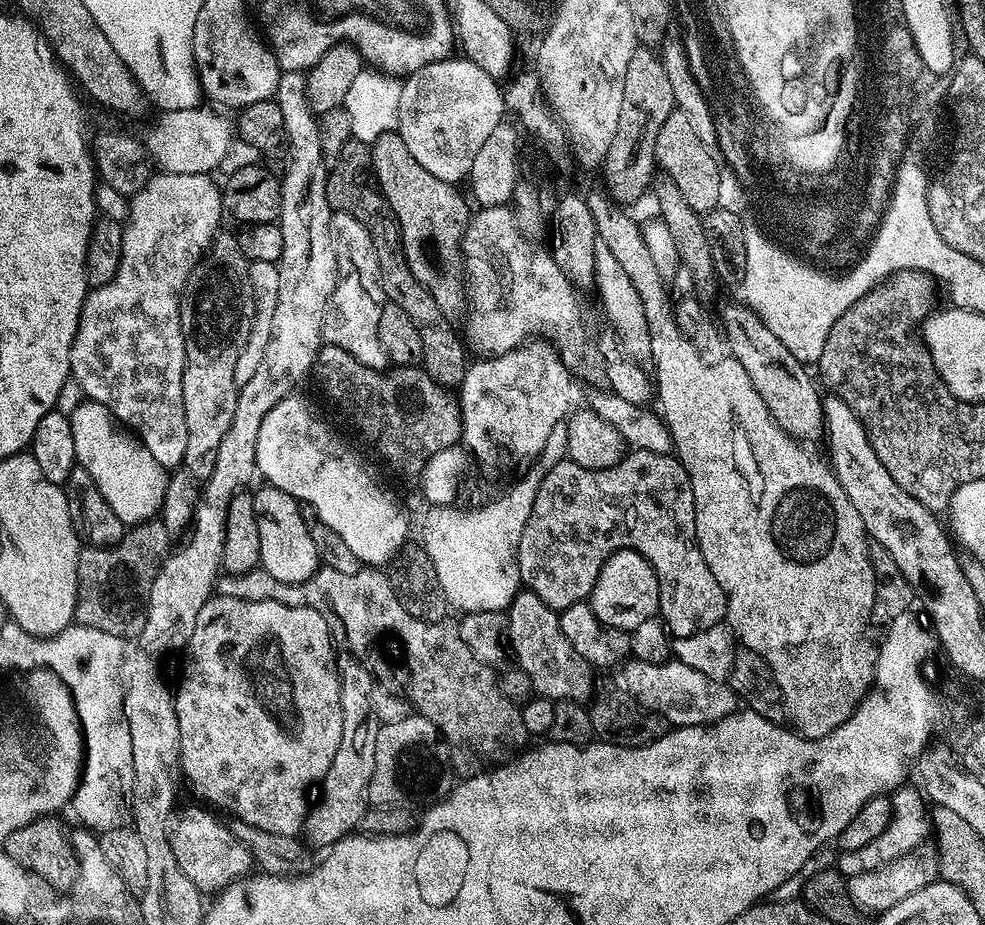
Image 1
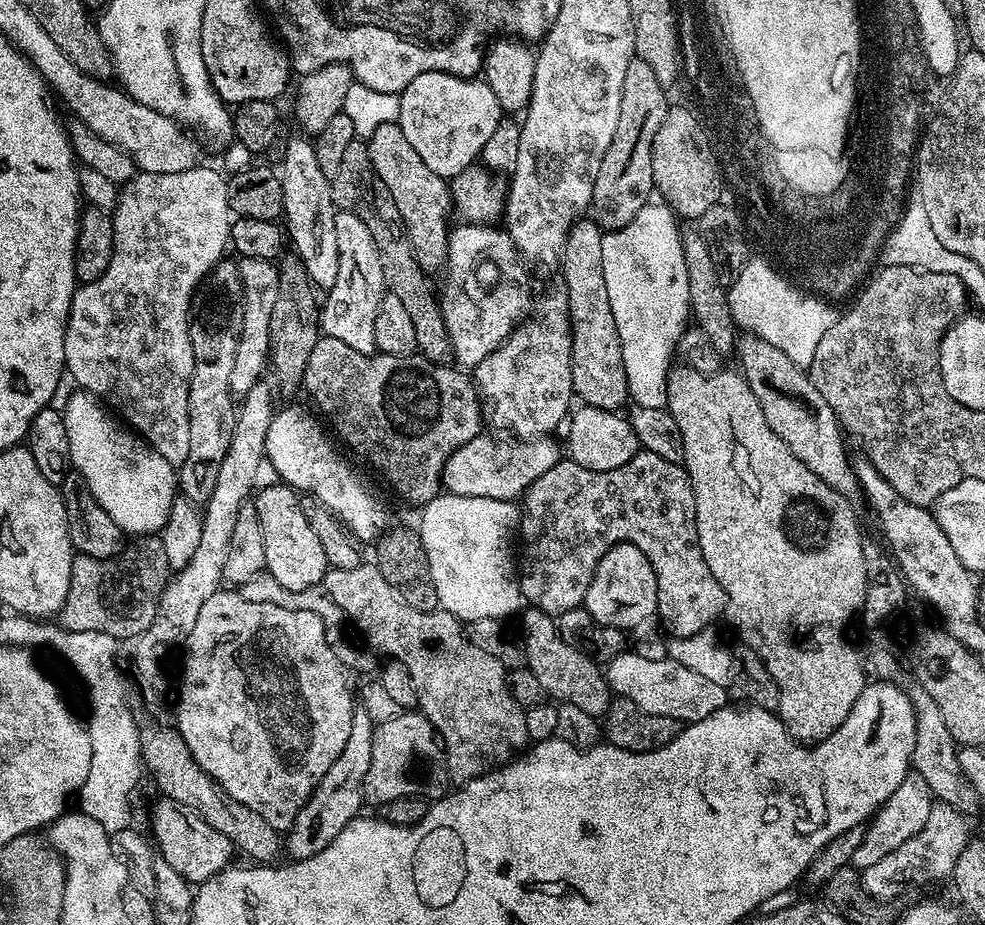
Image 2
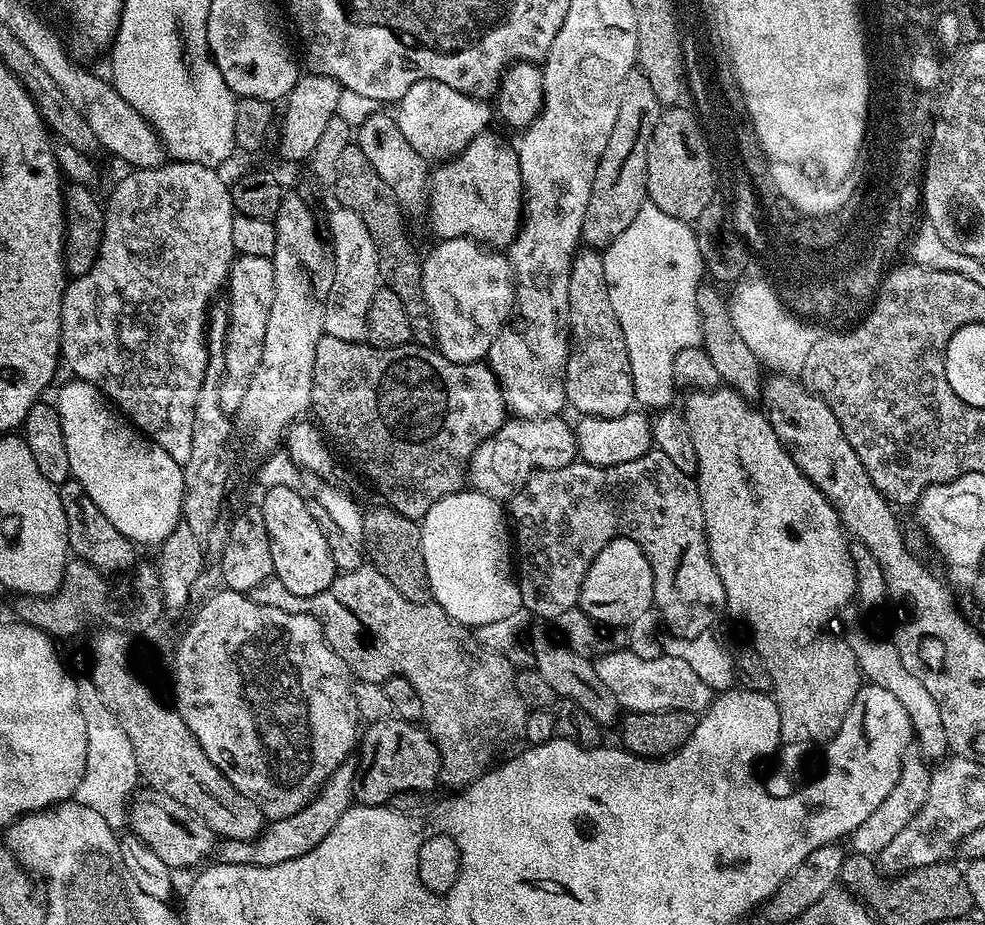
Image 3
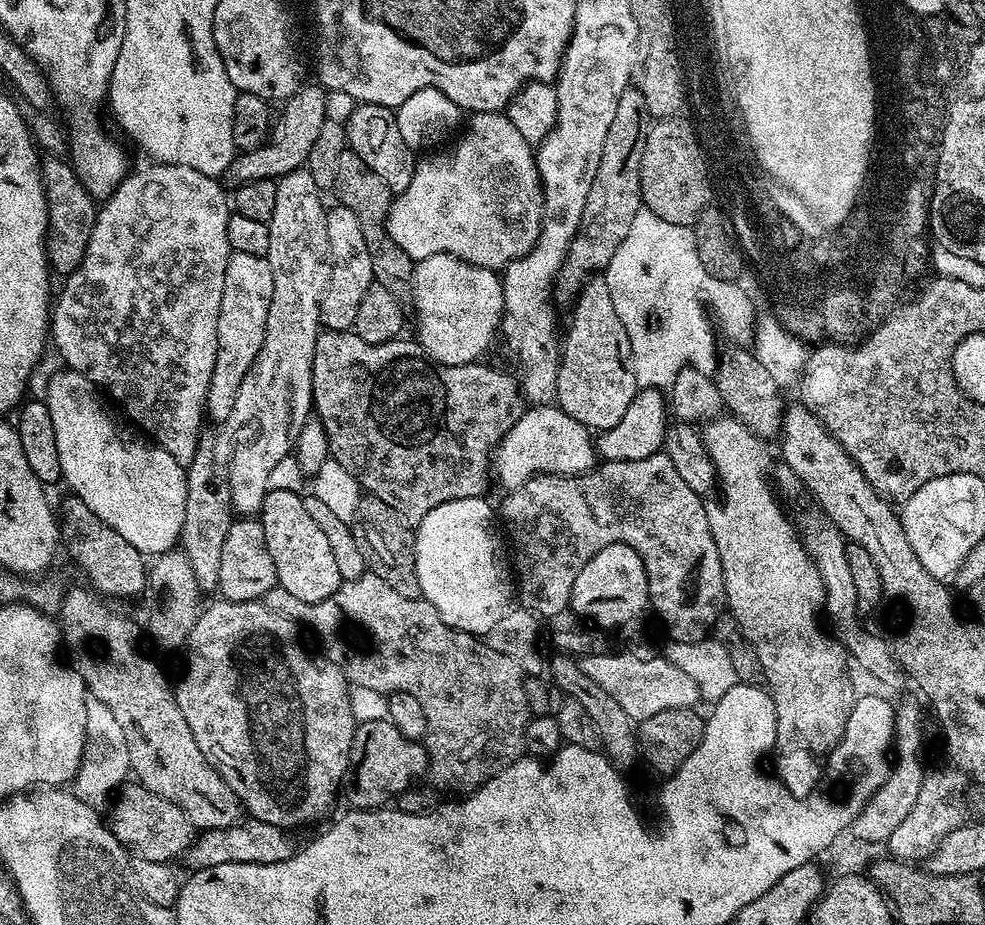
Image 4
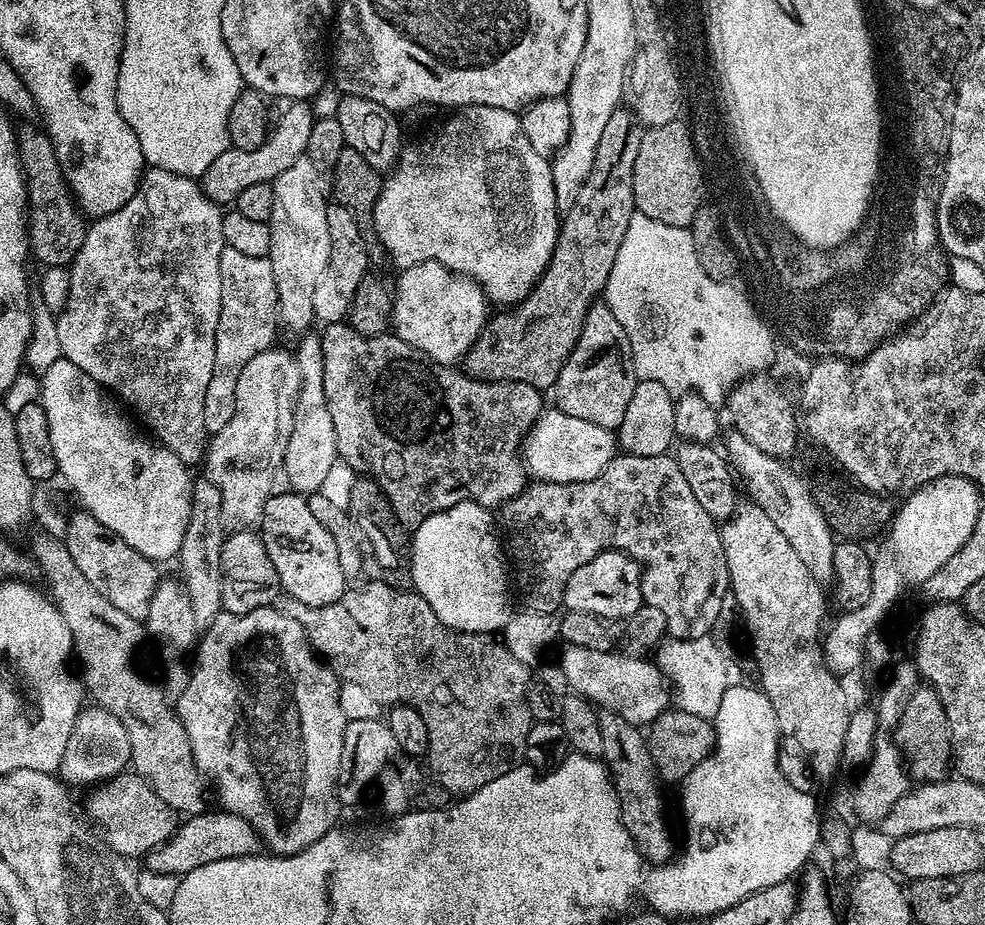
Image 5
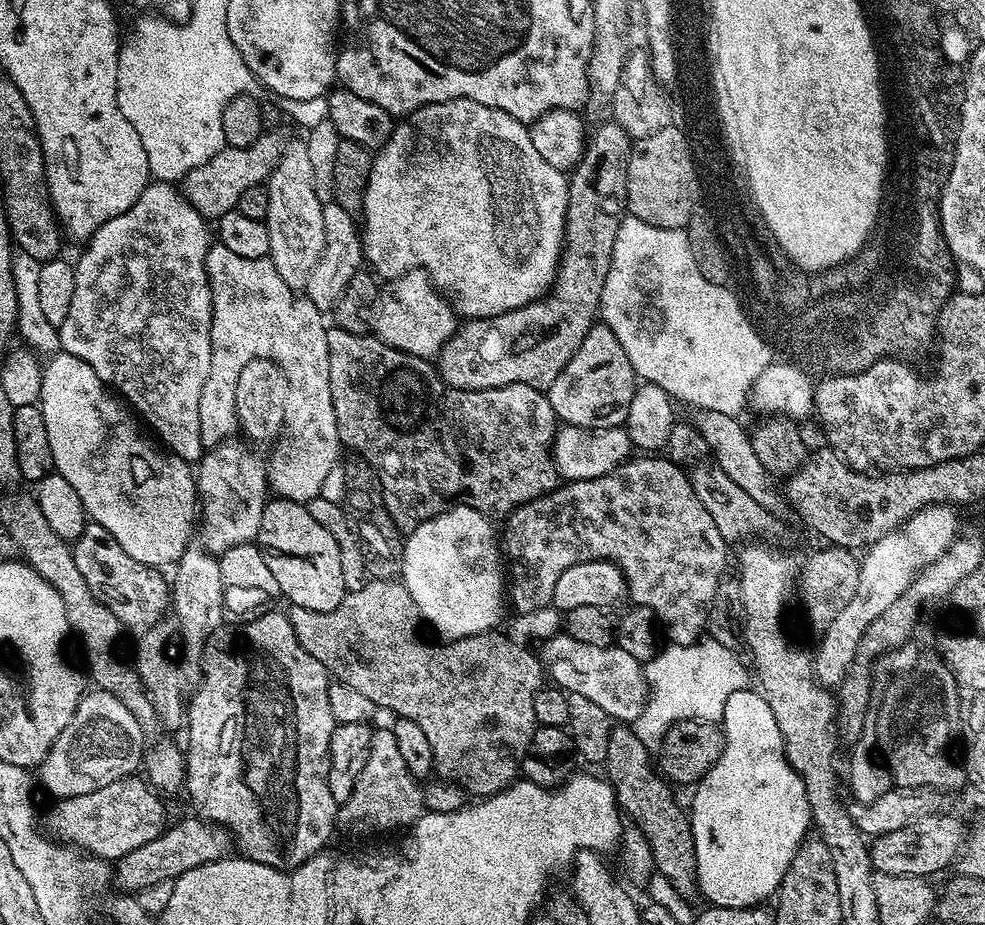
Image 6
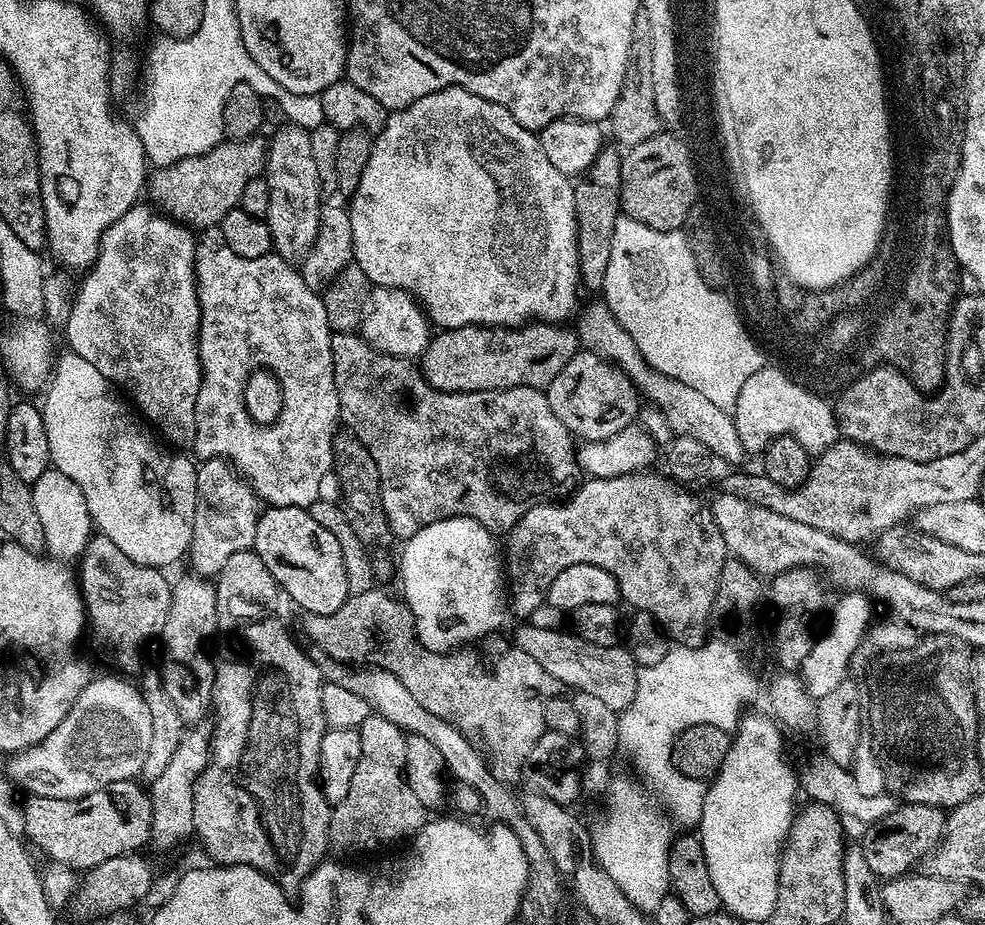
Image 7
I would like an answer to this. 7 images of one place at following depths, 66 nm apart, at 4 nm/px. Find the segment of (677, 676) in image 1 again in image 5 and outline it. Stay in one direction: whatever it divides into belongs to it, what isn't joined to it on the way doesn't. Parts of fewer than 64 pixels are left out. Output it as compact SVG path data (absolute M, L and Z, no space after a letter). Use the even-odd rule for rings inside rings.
M568 646L563 650L560 672L573 693L585 696L601 709L622 714L626 722L637 726L651 725L660 713L669 711L670 685L651 659L630 656L620 650L585 650L582 646Z

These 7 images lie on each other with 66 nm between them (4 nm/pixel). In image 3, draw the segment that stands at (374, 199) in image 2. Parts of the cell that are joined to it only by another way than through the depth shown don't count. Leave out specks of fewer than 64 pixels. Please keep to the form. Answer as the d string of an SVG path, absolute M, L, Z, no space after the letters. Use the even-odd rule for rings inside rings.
M355 142L348 144L346 151L342 153L334 191L336 191L335 203L346 210L354 211L365 222L371 241L374 242L374 249L377 251L379 279L382 281L383 287L398 294L402 306L406 306L406 314L410 318L412 340L425 346L431 345L434 333L432 317L428 314L422 290L421 253L416 253L416 248L412 245L407 230L404 229L406 216L400 205L396 203L390 186L386 186L386 182L382 182L378 170L374 170L374 166L370 166L366 154L362 154L362 150Z

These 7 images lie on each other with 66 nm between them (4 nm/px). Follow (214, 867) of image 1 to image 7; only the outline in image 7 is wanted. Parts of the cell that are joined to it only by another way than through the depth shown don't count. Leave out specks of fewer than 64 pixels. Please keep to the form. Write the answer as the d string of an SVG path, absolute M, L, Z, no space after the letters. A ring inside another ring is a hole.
M135 779L118 781L114 785L116 804L112 801L111 791L90 793L80 800L59 800L58 798L38 797L29 795L28 801L22 804L22 820L24 816L24 832L28 840L44 856L49 856L56 866L69 870L87 870L96 868L110 858L136 854L140 847L152 839L152 798L147 791L139 788Z

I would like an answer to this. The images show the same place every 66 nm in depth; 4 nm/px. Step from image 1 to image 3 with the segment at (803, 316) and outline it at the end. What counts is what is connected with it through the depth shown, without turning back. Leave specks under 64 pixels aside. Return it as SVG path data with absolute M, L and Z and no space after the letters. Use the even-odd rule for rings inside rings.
M766 281L737 283L736 293L728 300L730 318L734 318L734 330L738 330L742 342L750 346L757 360L765 369L776 374L800 374L804 371L806 357L814 347L818 335L817 329L810 324L804 328L792 317L785 316L780 304L776 303L771 286Z

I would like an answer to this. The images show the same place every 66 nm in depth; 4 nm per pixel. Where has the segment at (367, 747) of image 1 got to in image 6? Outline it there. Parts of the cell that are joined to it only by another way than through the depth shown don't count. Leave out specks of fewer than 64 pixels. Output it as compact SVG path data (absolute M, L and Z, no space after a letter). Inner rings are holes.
M188 814L181 824L176 824L173 828L172 825L165 827L160 836L154 838L154 842L146 842L146 846L138 846L138 850L130 850L130 854L115 861L114 884L125 893L135 894L146 886L154 886L154 882L175 882L182 874L186 874L186 870L225 859L233 848L234 841L225 828Z

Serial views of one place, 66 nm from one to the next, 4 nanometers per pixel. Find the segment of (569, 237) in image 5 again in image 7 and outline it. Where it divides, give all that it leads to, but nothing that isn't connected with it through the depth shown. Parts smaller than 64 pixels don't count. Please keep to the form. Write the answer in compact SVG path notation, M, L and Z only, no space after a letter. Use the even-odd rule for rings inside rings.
M605 147L598 158L588 167L586 175L576 184L576 241L580 251L580 270L596 286L603 285L606 274L606 262L610 262L610 242L614 238L614 222L620 211L620 158L621 153L615 147ZM529 322L523 326L489 328L487 326L462 326L437 331L428 341L426 350L418 357L418 367L424 380L439 392L485 392L507 388L538 388L547 390L550 382L562 374L562 366L574 358L578 351L578 336L563 323L546 324Z

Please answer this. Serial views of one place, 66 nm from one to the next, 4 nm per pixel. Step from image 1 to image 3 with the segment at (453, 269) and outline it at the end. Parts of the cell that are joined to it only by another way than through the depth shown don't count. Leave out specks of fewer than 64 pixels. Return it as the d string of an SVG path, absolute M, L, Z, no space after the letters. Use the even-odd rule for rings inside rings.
M377 110L370 114L354 132L354 142L366 154L366 159L370 161L370 166L378 170L378 175L382 177L382 182L390 186L394 194L396 203L400 205L405 213L411 214L425 207L428 202L428 190L430 187L430 164L424 160L423 156L414 150L406 142L406 137L399 129L399 122L395 115L387 116L383 110Z

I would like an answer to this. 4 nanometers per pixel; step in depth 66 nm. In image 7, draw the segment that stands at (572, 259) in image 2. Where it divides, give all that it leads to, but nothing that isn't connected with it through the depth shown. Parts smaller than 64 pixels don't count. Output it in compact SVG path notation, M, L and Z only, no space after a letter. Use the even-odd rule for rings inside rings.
M587 350L576 351L574 358L562 366L562 374L550 382L546 395L550 410L562 418L573 437L584 442L613 438L619 431L632 426L642 409L642 397L632 379L609 360Z

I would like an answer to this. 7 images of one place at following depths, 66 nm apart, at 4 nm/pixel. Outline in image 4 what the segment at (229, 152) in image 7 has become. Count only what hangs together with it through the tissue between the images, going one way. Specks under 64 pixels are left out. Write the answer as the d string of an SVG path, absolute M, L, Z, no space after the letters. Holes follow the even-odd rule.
M305 83L294 95L283 101L284 113L278 116L268 137L268 143L263 144L253 152L240 152L230 165L230 176L236 182L246 180L274 180L290 174L296 168L307 165L308 155L319 131L322 130L327 114L326 92L319 83Z

